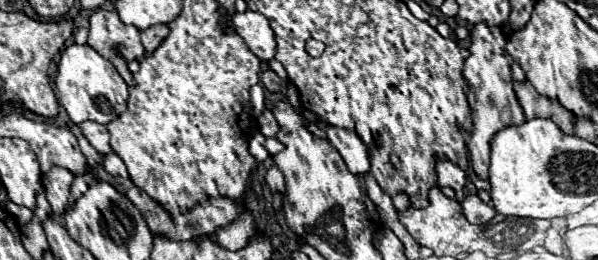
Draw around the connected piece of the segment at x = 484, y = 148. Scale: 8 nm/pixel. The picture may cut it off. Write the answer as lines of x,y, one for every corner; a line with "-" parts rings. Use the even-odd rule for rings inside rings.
484,22
476,24
470,34
470,46
468,46
470,56
466,58
464,70
462,70
462,76
468,82
468,104
470,104
472,120
474,120
474,130
472,130
468,148
472,154
472,168
482,180
488,180
492,136
510,124
522,124
526,120
516,100
516,94
512,90
512,72
510,72
512,58
510,54
506,54
504,46
506,46
506,36
502,34
498,26
486,26
-
506,110
508,110
508,120
504,118

